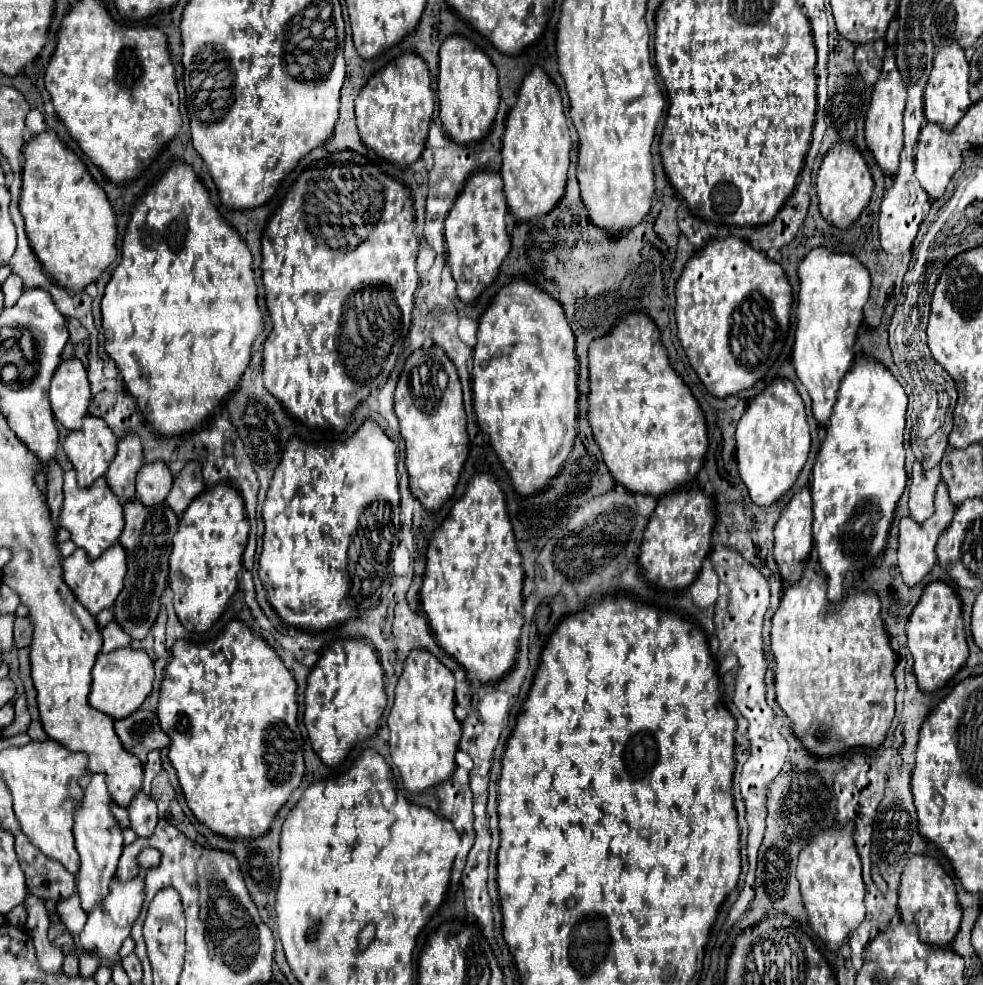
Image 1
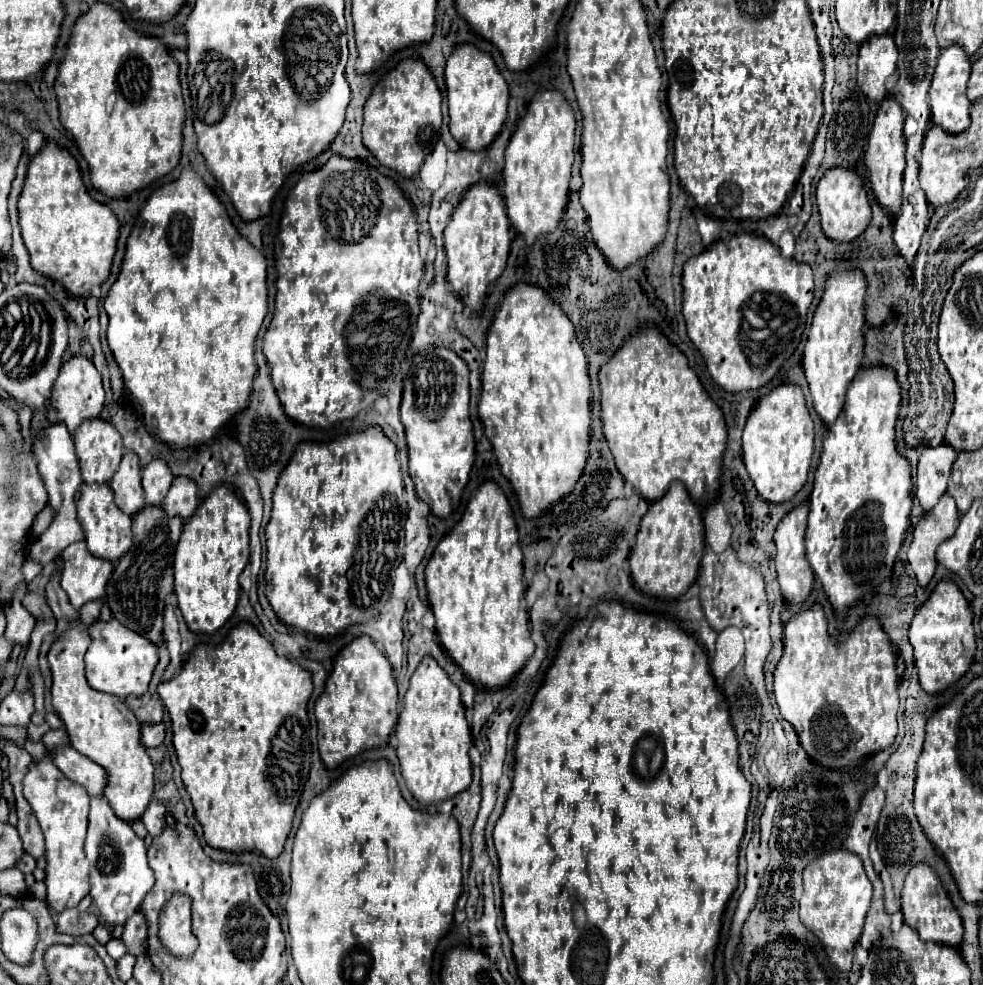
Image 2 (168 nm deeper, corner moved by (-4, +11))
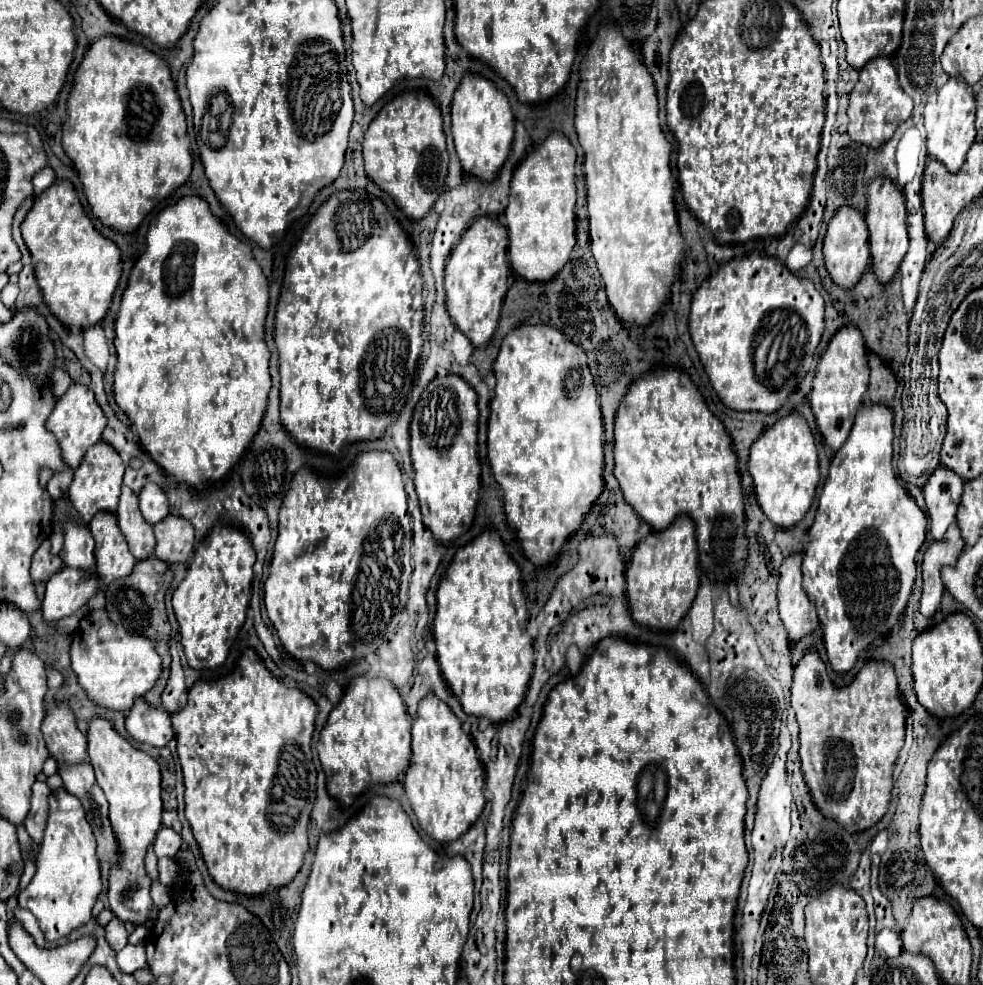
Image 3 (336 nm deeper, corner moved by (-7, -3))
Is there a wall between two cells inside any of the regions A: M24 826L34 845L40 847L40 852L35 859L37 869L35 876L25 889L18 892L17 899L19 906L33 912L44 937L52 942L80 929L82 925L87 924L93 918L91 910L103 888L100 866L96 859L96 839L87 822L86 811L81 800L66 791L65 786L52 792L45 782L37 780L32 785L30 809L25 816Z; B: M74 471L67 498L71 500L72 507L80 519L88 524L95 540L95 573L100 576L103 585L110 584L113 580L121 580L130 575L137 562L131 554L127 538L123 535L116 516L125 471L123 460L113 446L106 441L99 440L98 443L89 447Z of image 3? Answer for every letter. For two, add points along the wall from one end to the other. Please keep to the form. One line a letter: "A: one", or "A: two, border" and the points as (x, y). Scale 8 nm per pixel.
A: two, border (52, 792), (46, 798), (48, 806), (47, 818), (39, 846)
B: two, border (115, 513), (109, 510), (99, 510), (88, 523)

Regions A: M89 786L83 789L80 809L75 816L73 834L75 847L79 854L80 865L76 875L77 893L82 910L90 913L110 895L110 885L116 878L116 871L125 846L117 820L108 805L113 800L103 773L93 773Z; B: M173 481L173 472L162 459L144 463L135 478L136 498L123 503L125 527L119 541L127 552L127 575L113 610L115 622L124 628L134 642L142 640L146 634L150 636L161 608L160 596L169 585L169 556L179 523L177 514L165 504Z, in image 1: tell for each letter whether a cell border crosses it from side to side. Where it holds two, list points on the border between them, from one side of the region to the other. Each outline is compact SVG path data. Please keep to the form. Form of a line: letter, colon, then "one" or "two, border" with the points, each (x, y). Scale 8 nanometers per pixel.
A: one
B: two, border (135, 498), (146, 506), (152, 506), (160, 502), (164, 503)

